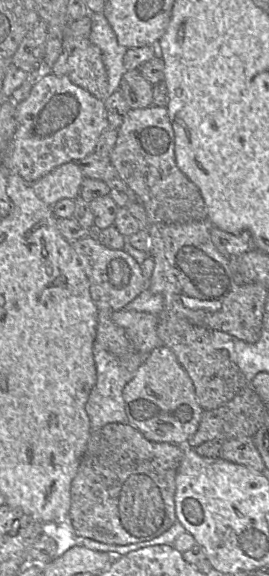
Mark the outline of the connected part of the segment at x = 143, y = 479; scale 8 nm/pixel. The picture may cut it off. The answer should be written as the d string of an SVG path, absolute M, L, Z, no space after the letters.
M109 423L91 430L85 452L70 488L69 518L79 536L114 545L127 545L154 539L176 522L176 475L183 458L183 446L147 440L130 423Z

